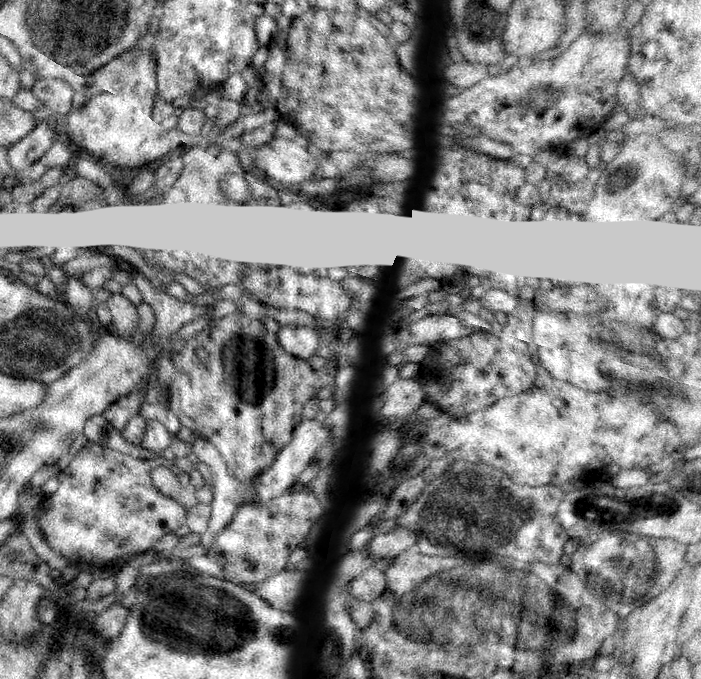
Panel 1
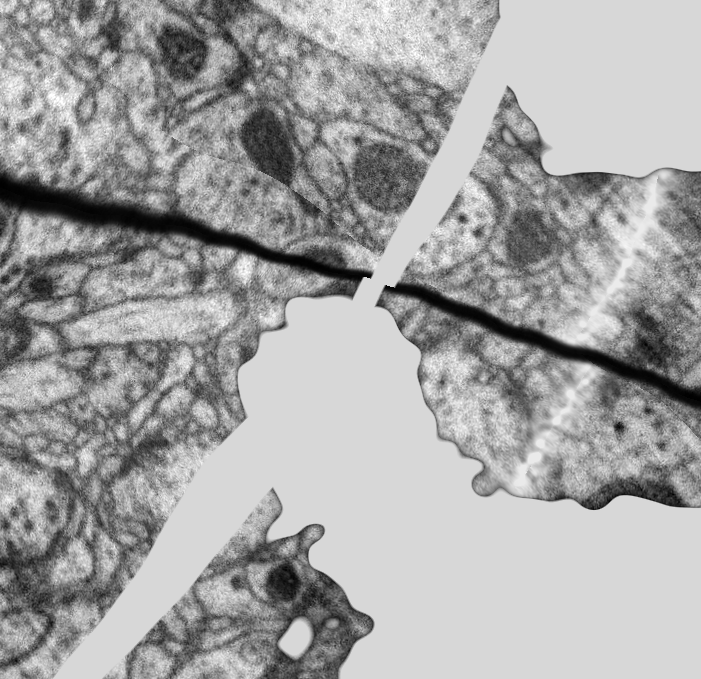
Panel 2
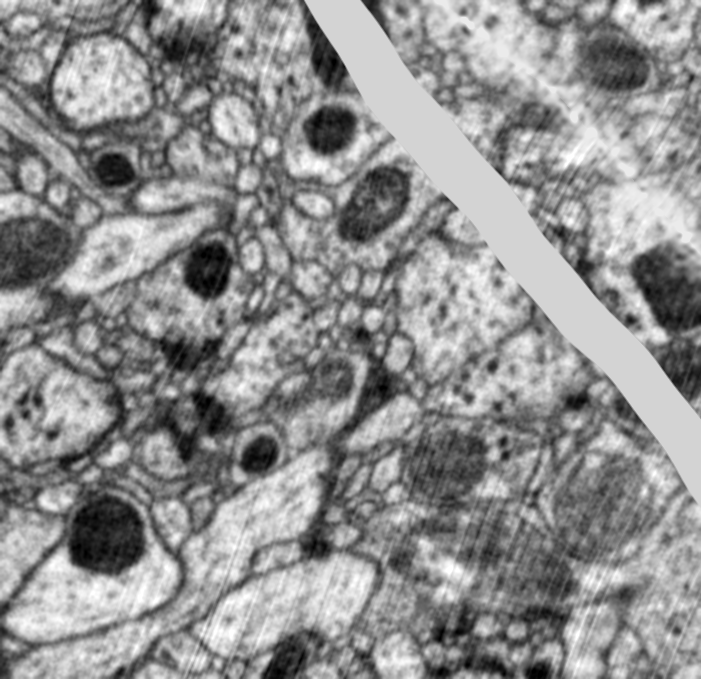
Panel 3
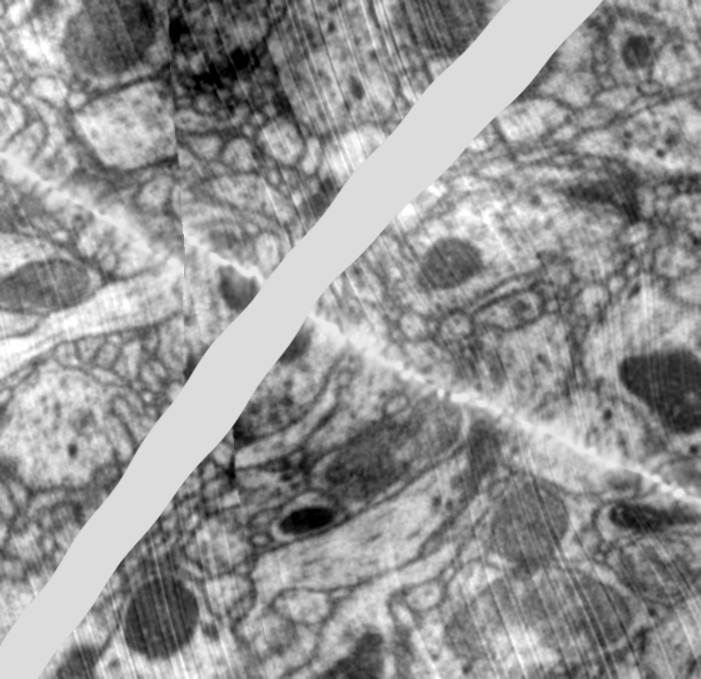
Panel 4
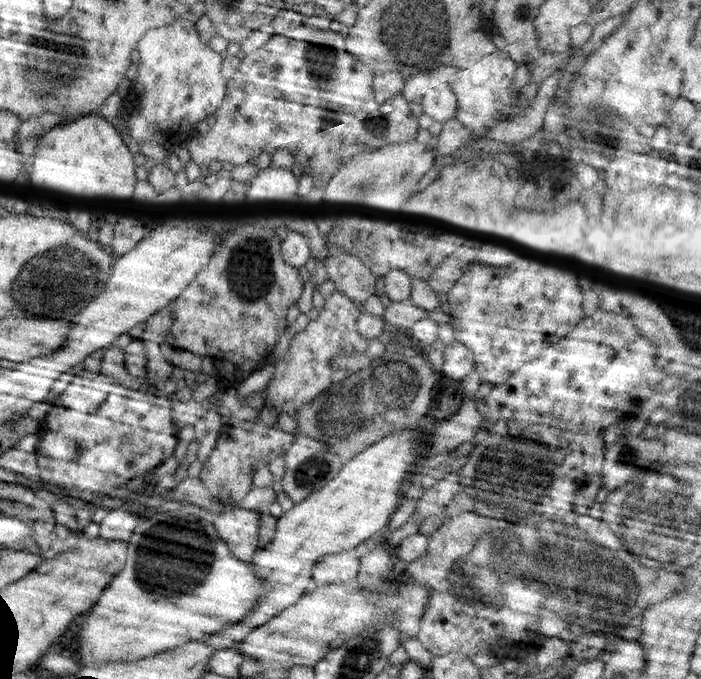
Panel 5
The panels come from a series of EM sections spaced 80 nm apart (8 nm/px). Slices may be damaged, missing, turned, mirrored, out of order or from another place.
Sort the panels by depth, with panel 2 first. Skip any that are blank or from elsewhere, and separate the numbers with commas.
2, 3, 5, 4, 1

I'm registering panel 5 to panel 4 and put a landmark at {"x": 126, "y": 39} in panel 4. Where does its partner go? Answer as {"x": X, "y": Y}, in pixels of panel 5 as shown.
{"x": 71, "y": 65}

